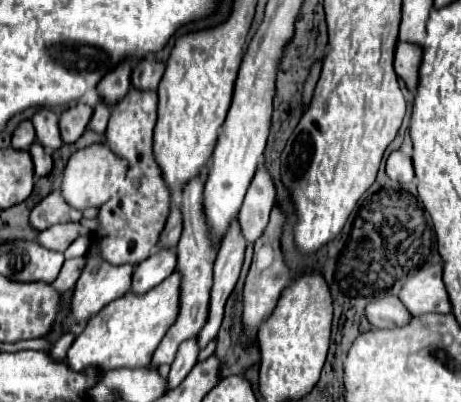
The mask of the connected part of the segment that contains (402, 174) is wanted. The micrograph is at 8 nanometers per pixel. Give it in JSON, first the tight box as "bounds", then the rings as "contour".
{"bounds":[387,150,413,183],"contour":[[[395,150],[387,158],[387,174],[393,181],[399,183],[409,183],[413,180],[413,166],[411,158],[405,156],[401,150]]]}

